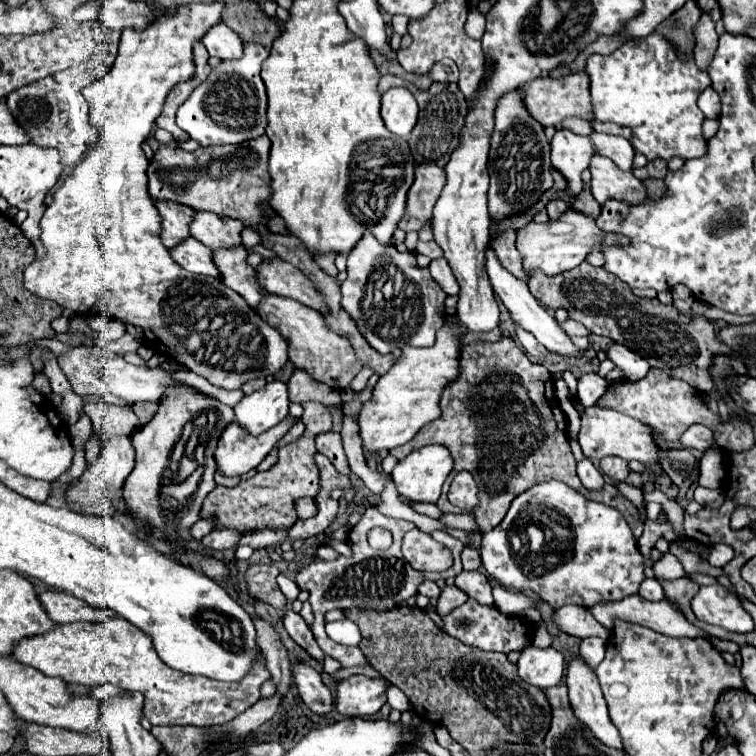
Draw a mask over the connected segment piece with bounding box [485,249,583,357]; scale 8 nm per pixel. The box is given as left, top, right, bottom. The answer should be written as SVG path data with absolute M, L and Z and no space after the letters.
M485 249L485 261L487 261L487 263L485 263L485 269L487 269L487 275L489 275L489 281L491 281L491 287L493 287L495 295L501 299L501 303L509 309L509 313L513 315L513 319L515 319L523 329L527 329L541 345L545 345L545 347L547 347L549 351L553 351L553 353L569 355L569 357L575 357L575 355L581 355L581 353L583 353L581 349L577 349L577 347L571 343L571 339L569 339L565 333L561 333L561 327L559 327L557 319L551 317L551 315L545 311L545 307L541 307L541 305L537 303L537 299L529 293L527 283L521 281L521 279L517 279L515 275L509 275L509 271L501 265L501 261L499 261L497 255L493 253L493 249Z

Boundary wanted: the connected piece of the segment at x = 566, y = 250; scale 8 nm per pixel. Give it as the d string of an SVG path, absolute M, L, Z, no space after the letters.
M569 209L561 219L547 221L547 223L527 223L517 231L515 247L523 259L523 269L531 277L531 273L541 271L547 277L559 275L561 271L569 271L577 267L581 261L585 261L585 255L591 249L599 249L603 245L613 243L629 243L629 239L621 239L617 235L605 235L597 225L593 217L587 217L575 209Z

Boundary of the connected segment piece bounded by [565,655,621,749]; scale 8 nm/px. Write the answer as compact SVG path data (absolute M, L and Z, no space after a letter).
M581 655L571 657L565 683L569 687L569 701L577 719L581 719L593 731L593 735L601 739L601 743L621 749L621 737L607 715L607 703L595 669L589 667Z

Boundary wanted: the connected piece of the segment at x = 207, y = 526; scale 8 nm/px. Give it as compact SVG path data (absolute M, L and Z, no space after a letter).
M199 519L189 531L191 531L191 535L195 537L195 539L201 539L201 537L205 537L209 531L213 529L213 519Z

